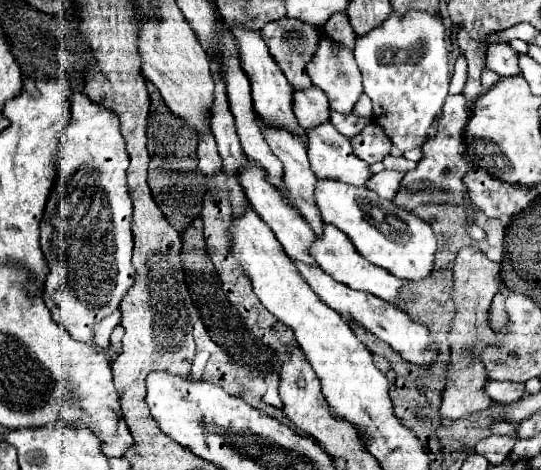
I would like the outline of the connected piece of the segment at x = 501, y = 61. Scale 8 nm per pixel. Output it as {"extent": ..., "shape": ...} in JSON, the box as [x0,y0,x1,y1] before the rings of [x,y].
{"extent":[486,42,520,76],"shape":[[[494,42],[486,50],[486,66],[500,76],[520,74],[518,56],[506,42]]]}

